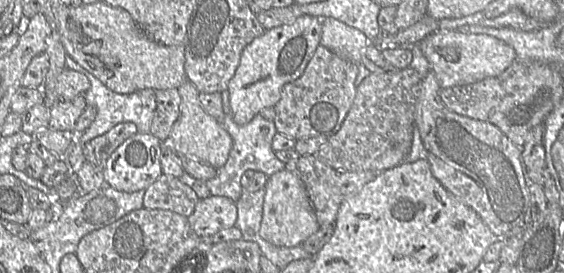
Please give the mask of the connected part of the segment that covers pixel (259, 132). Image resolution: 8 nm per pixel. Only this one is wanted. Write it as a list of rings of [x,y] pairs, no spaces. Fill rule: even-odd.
[[[227,90],[221,92],[221,94],[224,111],[224,120],[221,125],[232,138],[232,148],[224,166],[217,169],[216,176],[207,180],[205,184],[211,196],[224,196],[236,202],[243,193],[240,181],[247,170],[259,171],[270,177],[276,172],[285,170],[286,164],[276,157],[272,149],[272,141],[277,133],[274,122],[268,121],[260,114],[257,114],[247,124],[242,126],[237,125],[232,119]]]

